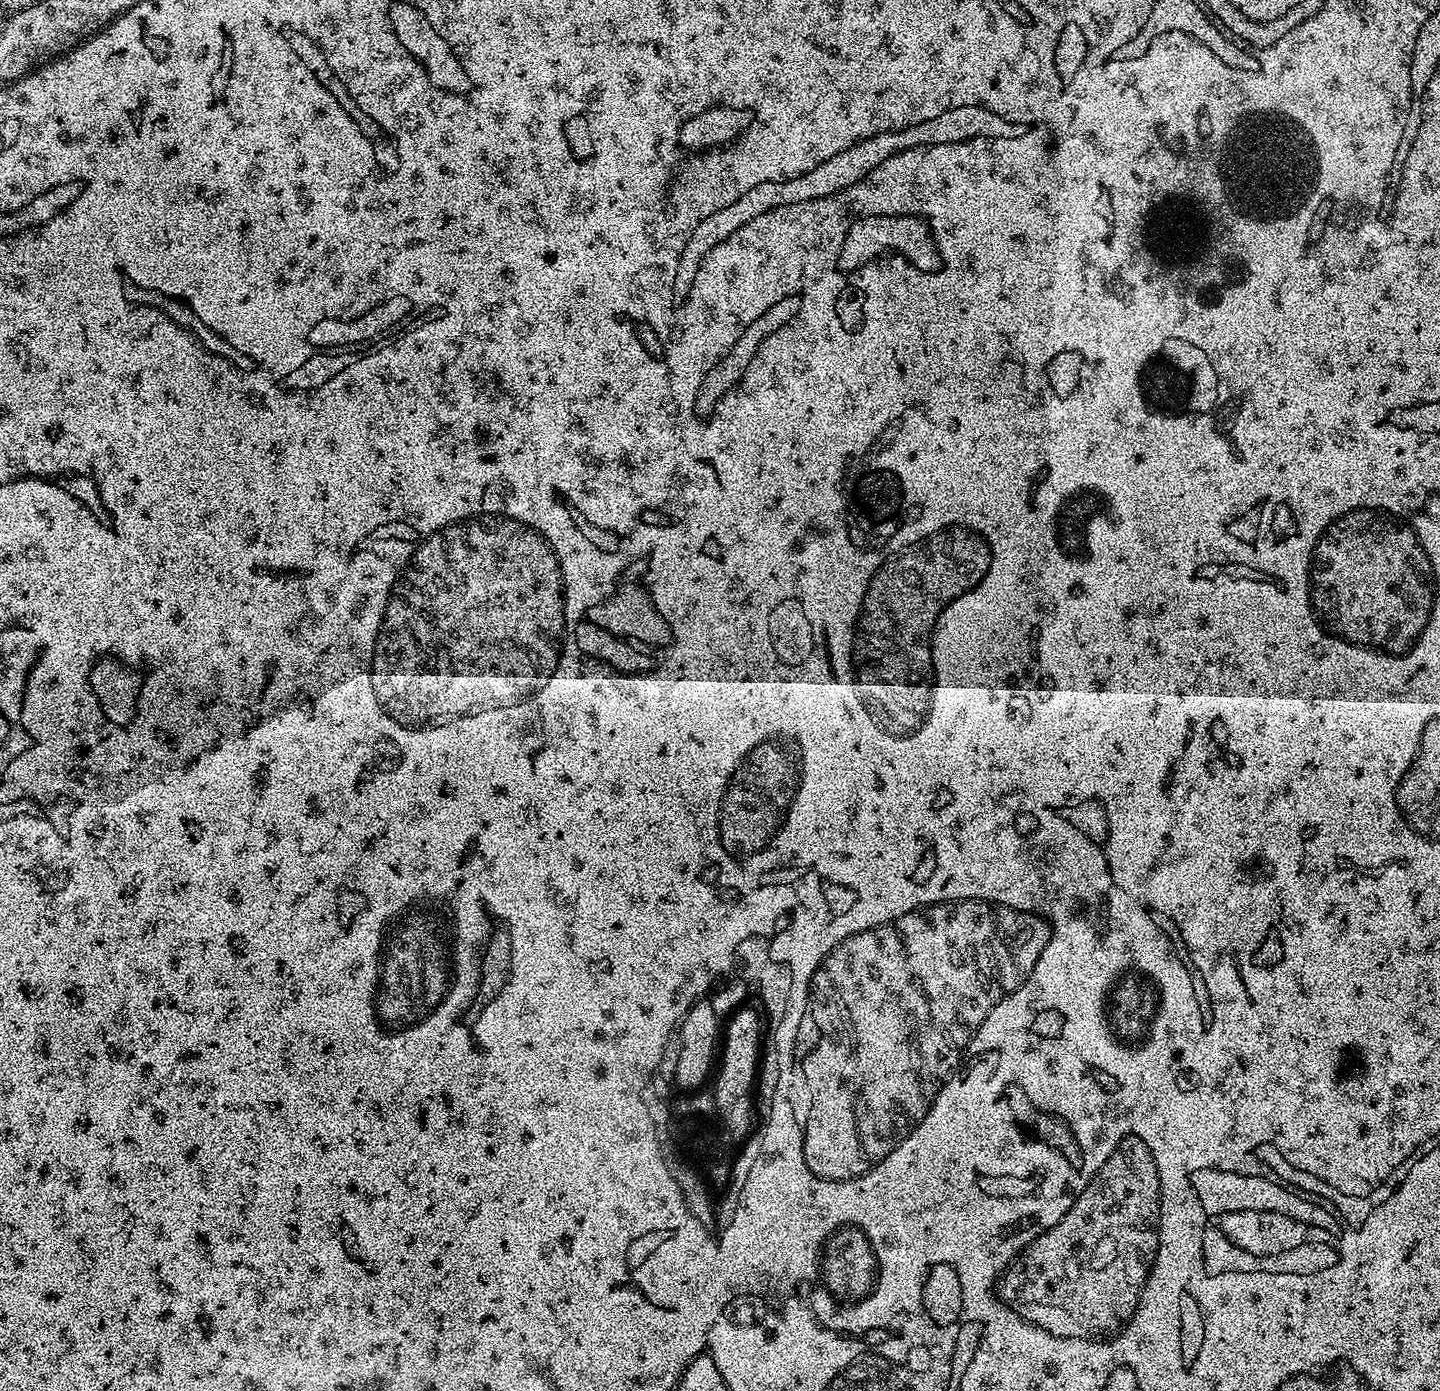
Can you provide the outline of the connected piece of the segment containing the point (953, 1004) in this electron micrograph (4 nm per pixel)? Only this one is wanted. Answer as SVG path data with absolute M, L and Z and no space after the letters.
M958 900L955 902L945 902L942 904L929 904L923 910L907 912L905 916L899 916L897 920L891 920L889 924L879 924L877 928L867 928L861 932L855 932L850 938L846 938L836 948L828 953L828 957L820 963L820 968L812 975L812 986L810 989L810 1020L816 1023L816 1045L808 1052L808 1057L803 1057L802 1068L804 1064L804 1088L808 1091L808 1117L805 1115L802 1120L804 1129L804 1161L806 1166L810 1166L808 1176L812 1176L812 1180L820 1180L820 1184L856 1184L856 1180L864 1180L864 1176L872 1176L872 1168L880 1164L888 1155L894 1151L900 1143L904 1141L916 1128L922 1118L926 1118L926 1114L930 1110L930 1106L934 1102L934 1098L938 1098L938 1094L942 1090L942 1086L961 1067L962 1057L965 1055L968 1043L972 1041L973 1036L982 1026L982 1022L988 1018L990 1010L994 1010L994 1006L998 1006L998 1002L1002 1002L1008 997L1009 992L1018 992L1025 982L1030 978L1030 969L1032 969L1032 916L1028 912L1023 912L1017 908L1011 908L1005 904L994 904L990 900Z

